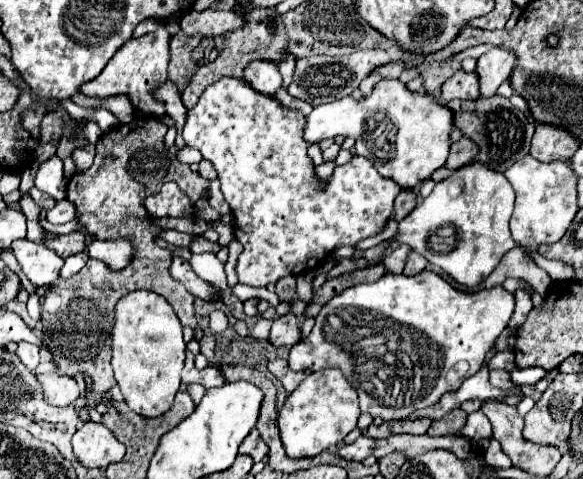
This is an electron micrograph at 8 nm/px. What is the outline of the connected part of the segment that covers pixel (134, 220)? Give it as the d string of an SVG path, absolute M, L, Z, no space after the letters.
M138 118L132 124L122 124L100 138L96 144L94 164L78 172L68 182L68 196L76 206L76 218L84 228L98 240L108 238L130 238L136 254L128 268L122 272L108 270L100 260L88 260L84 270L80 270L72 278L58 278L48 288L44 298L40 300L40 324L44 330L44 346L52 354L54 366L62 376L74 378L76 374L88 374L92 386L86 386L86 402L88 408L94 408L102 402L104 394L112 390L116 384L110 366L112 352L112 326L114 326L114 308L116 302L134 290L150 290L168 300L168 304L178 314L183 327L193 330L197 327L194 310L194 296L174 280L168 270L172 264L172 254L166 248L156 244L156 238L164 230L162 226L150 222L150 216L144 208L146 196L132 196L132 190L148 190L148 182L164 182L174 180L186 194L190 194L192 204L204 196L208 190L208 180L204 180L198 172L192 172L190 166L184 166L174 154L170 154L164 146L164 136L168 128L156 118Z

